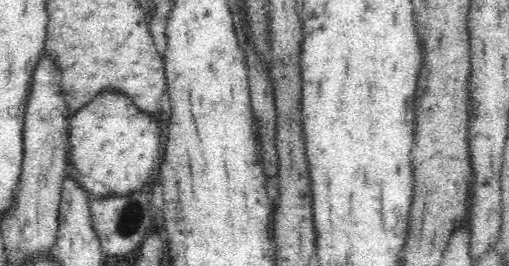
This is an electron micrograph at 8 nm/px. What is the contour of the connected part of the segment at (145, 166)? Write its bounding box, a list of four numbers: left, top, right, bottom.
[67,91,160,200]

